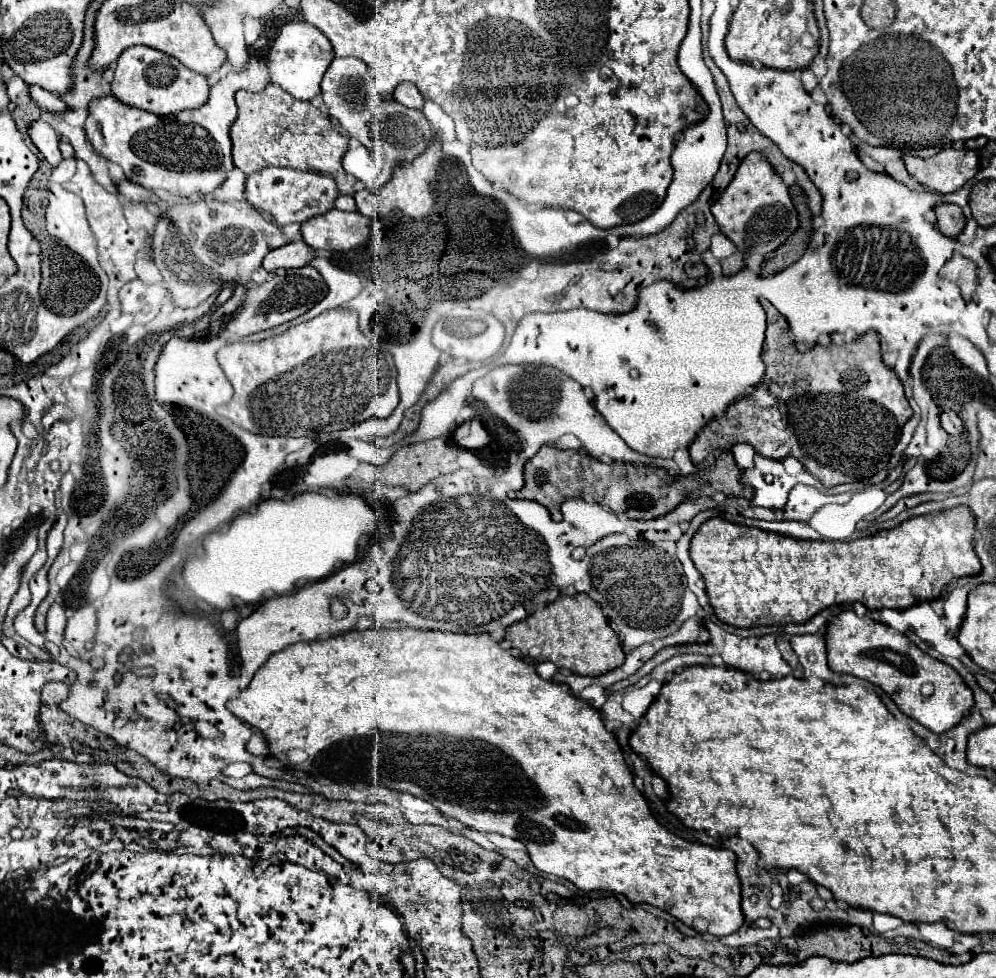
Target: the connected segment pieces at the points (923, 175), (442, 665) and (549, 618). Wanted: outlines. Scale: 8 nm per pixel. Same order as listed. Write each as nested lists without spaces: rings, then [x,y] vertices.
[[[943,149],[929,159],[905,157],[911,177],[937,193],[953,193],[961,189],[979,171],[979,155],[971,149]]]
[[[371,627],[365,631],[349,631],[331,635],[327,639],[315,639],[311,643],[297,643],[285,647],[283,651],[271,655],[263,667],[255,673],[249,687],[235,699],[227,701],[227,709],[239,717],[241,721],[249,723],[251,727],[259,729],[263,737],[269,741],[269,753],[285,763],[287,749],[303,749],[307,753],[307,761],[303,769],[309,775],[319,775],[325,779],[335,779],[343,783],[379,783],[397,791],[407,791],[411,795],[419,795],[425,801],[433,803],[443,815],[459,819],[463,825],[487,831],[509,835],[525,843],[533,865],[543,871],[557,875],[575,883],[583,891],[609,891],[621,893],[631,903],[649,903],[659,907],[685,925],[691,925],[695,917],[703,917],[709,923],[709,933],[723,937],[735,933],[743,925],[743,911],[741,911],[741,883],[735,871],[737,855],[729,849],[713,849],[709,845],[691,843],[675,833],[667,831],[651,813],[643,793],[633,785],[631,767],[625,763],[623,751],[611,731],[605,729],[601,713],[589,705],[589,701],[579,699],[567,691],[567,685],[545,681],[537,675],[535,667],[525,663],[523,659],[513,657],[509,651],[501,649],[499,643],[489,633],[479,635],[459,635],[459,633],[441,633],[429,629],[383,629]]]
[[[583,593],[559,597],[543,609],[543,617],[541,611],[537,611],[535,615],[529,615],[527,619],[507,627],[505,639],[511,641],[511,645],[525,657],[535,657],[535,661],[553,661],[557,667],[579,675],[597,677],[617,669],[625,661],[623,645],[617,633],[609,627],[601,607]]]

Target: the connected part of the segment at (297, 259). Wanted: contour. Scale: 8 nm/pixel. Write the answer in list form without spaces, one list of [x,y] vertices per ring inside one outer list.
[[[295,241],[289,245],[283,245],[279,249],[273,249],[265,261],[263,267],[265,271],[277,271],[277,269],[295,269],[307,265],[315,257],[315,249],[307,247],[303,241]]]

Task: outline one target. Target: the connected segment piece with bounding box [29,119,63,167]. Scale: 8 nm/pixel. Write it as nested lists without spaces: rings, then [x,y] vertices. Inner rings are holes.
[[[35,121],[31,123],[29,127],[29,135],[35,143],[35,147],[43,153],[43,157],[53,165],[57,167],[61,161],[63,161],[63,155],[59,151],[59,135],[45,123],[45,121]]]

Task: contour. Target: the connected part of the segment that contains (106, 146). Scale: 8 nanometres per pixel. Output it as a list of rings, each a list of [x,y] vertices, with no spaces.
[[[251,57],[243,73],[229,73],[211,87],[209,101],[199,109],[179,111],[171,117],[159,117],[143,109],[105,95],[89,103],[85,133],[93,149],[105,159],[123,167],[127,179],[141,183],[151,191],[165,191],[177,197],[213,197],[217,185],[225,181],[225,171],[233,167],[229,129],[237,115],[235,93],[239,89],[261,91],[269,85],[269,71],[263,59]]]

